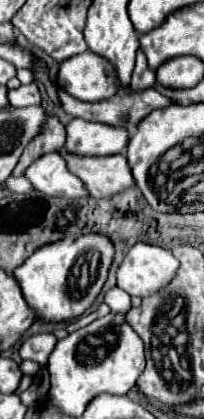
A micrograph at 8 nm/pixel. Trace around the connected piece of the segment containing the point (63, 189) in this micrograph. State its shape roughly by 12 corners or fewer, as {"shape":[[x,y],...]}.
{"shape":[[60,153],[26,169],[36,191],[48,197],[86,199],[86,185],[68,171]]}

